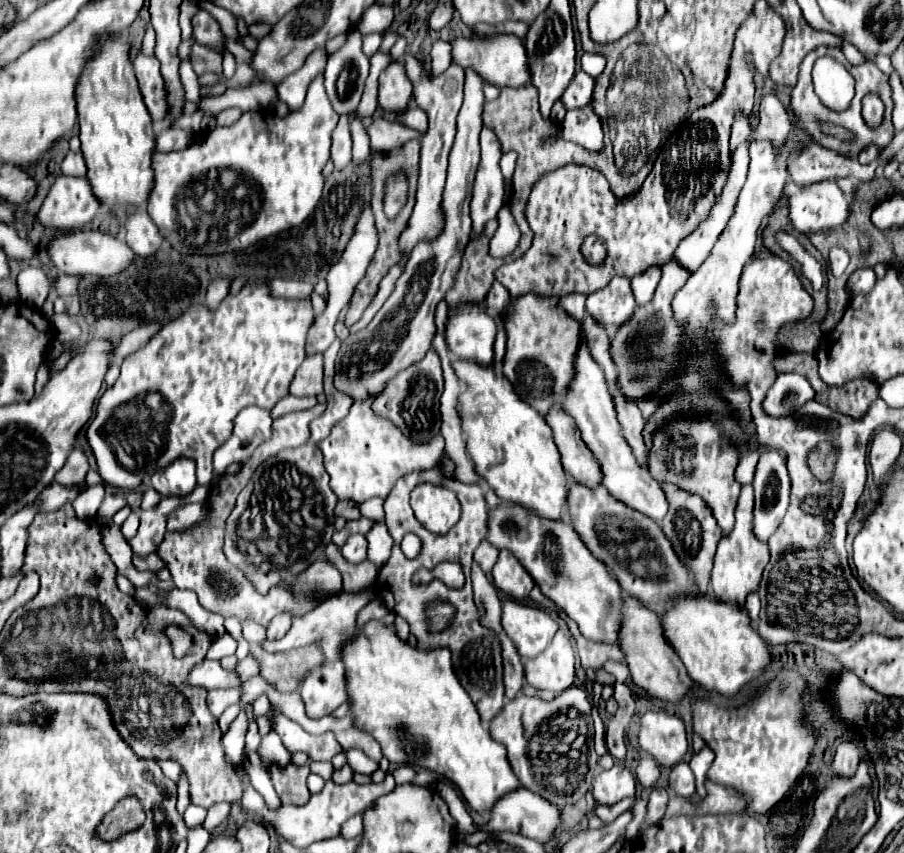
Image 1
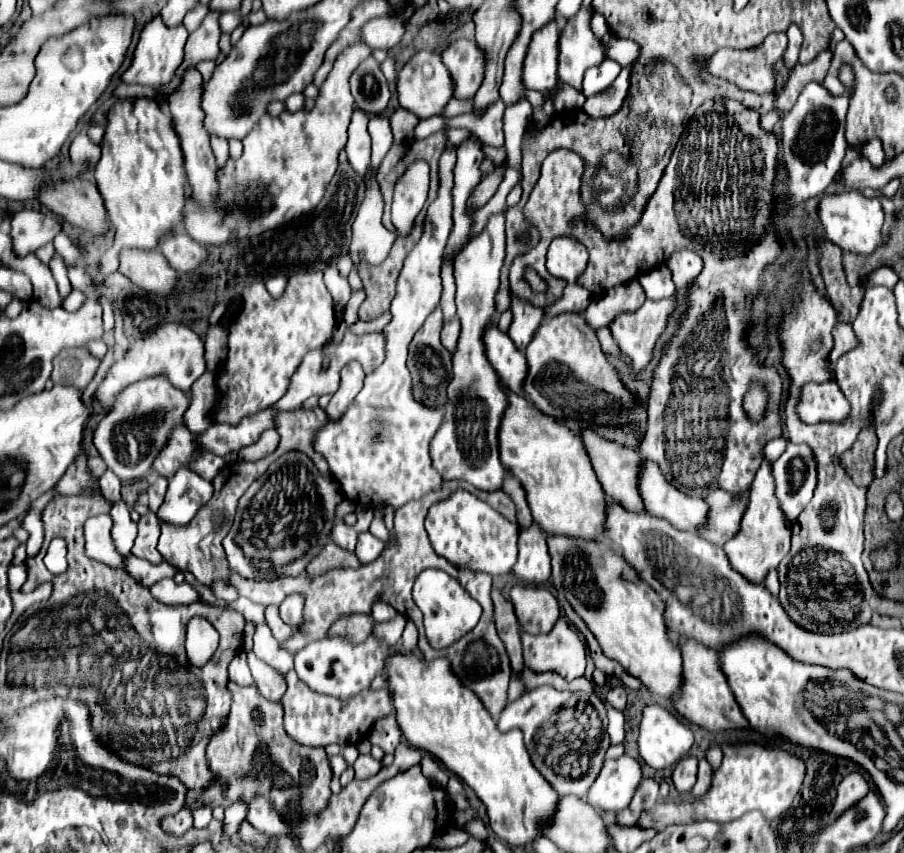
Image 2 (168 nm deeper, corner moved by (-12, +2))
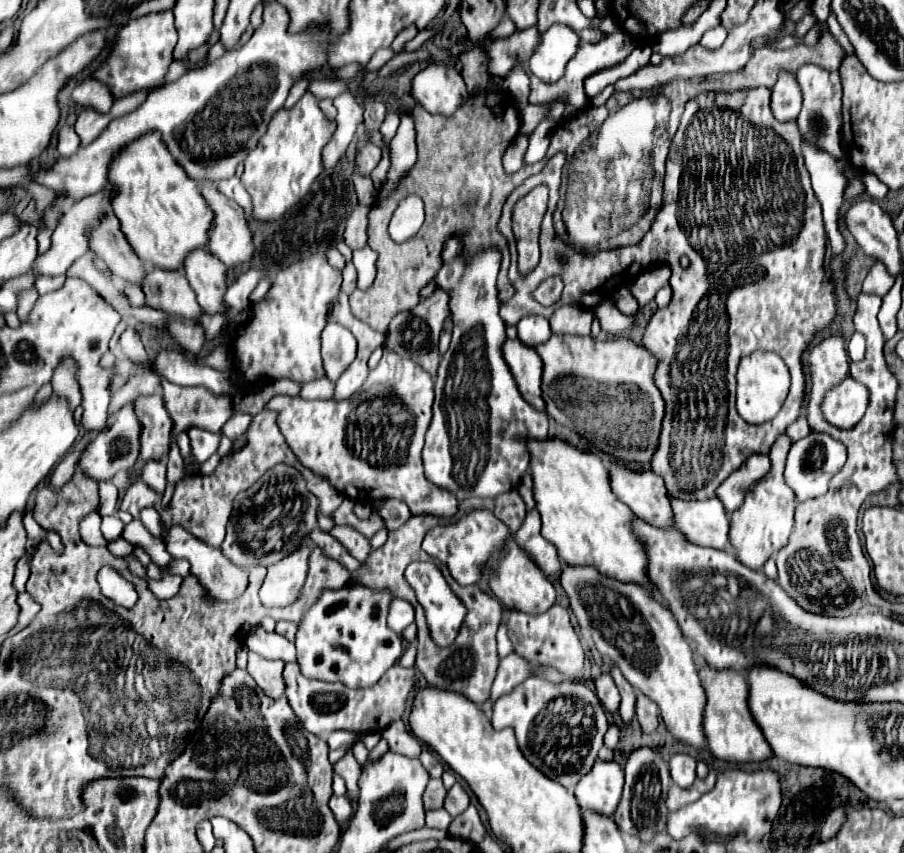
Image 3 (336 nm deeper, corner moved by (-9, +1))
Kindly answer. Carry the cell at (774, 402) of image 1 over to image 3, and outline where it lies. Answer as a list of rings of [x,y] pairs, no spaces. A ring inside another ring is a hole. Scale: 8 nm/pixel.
[[[850,375],[834,389],[830,389],[830,393],[826,395],[822,409],[824,409],[824,417],[840,427],[840,429],[852,429],[864,415],[866,407],[868,407],[868,389],[866,385],[854,381]]]

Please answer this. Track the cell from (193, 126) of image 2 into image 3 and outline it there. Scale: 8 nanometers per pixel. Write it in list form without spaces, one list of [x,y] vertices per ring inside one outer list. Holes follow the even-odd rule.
[[[202,181],[202,195],[214,211],[214,223],[212,223],[214,227],[210,229],[210,243],[208,243],[210,253],[216,255],[226,267],[236,267],[240,263],[248,263],[254,257],[256,247],[252,241],[252,231],[248,227],[248,219],[246,219],[244,209],[236,201],[230,201],[228,197],[224,197],[216,189],[214,181]]]

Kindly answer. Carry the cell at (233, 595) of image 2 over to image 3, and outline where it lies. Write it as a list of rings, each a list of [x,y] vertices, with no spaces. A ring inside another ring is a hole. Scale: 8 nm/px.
[[[185,559],[173,561],[168,568],[168,573],[172,575],[179,575],[181,577],[187,577],[190,573],[190,563]]]

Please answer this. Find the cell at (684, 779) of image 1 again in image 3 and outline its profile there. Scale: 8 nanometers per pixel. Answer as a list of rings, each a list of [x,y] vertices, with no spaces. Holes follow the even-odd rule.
[[[676,753],[670,759],[670,775],[678,787],[690,787],[696,779],[696,761],[690,755]]]

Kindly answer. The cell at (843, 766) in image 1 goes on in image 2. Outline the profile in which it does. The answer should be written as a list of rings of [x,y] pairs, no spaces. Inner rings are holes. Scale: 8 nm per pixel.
[[[853,770],[837,786],[837,798],[835,798],[835,804],[833,804],[833,812],[835,814],[845,812],[851,804],[859,802],[867,792],[869,792],[867,778],[863,774],[859,774],[859,770]]]

